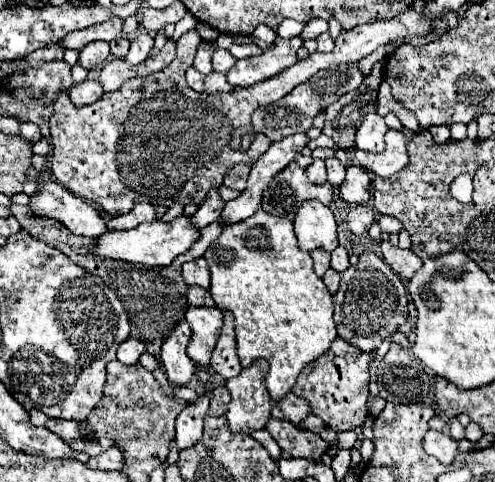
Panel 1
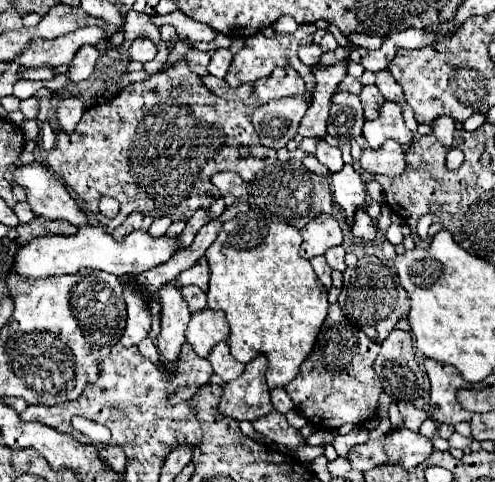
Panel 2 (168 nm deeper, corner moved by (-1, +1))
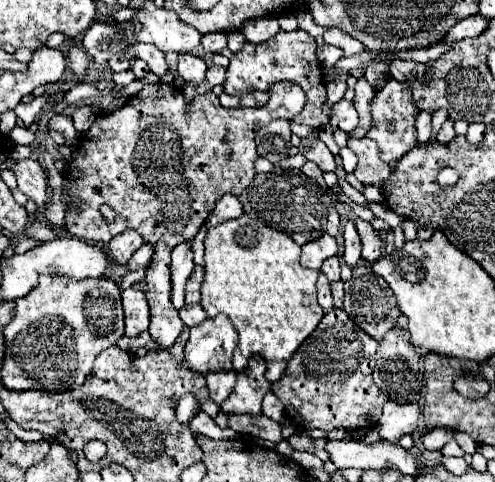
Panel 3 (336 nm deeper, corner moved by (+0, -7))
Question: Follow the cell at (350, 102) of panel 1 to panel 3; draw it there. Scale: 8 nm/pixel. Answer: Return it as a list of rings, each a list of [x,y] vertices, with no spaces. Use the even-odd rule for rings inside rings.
[[[343,98],[333,104],[333,114],[329,120],[329,126],[333,130],[343,130],[345,134],[351,134],[357,128],[357,124],[359,124],[359,118],[357,118],[357,110],[353,102]]]

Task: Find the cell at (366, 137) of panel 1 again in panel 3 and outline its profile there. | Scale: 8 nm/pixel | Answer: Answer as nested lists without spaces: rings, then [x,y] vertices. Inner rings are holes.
[[[389,80],[383,88],[379,88],[375,92],[373,102],[371,102],[371,114],[373,114],[373,126],[367,132],[367,138],[377,142],[379,150],[381,150],[381,158],[385,162],[389,162],[389,164],[397,162],[401,156],[405,156],[405,152],[409,152],[417,146],[415,116],[419,112],[413,108],[411,90],[407,84],[401,84],[397,80]]]

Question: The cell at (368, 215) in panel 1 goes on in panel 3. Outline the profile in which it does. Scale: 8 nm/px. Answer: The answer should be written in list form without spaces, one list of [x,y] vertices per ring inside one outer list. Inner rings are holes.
[[[361,218],[355,220],[355,226],[357,226],[357,232],[359,232],[361,242],[363,242],[363,254],[361,254],[363,260],[375,262],[381,256],[381,246],[383,246],[379,232],[369,222],[365,222]]]

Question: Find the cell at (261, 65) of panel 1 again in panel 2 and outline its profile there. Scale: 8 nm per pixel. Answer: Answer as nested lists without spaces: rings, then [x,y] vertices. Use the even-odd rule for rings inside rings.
[[[304,24],[304,26],[298,26],[296,32],[284,34],[284,36],[282,36],[282,34],[276,34],[276,36],[272,36],[272,38],[266,38],[262,32],[258,32],[258,34],[254,34],[254,36],[246,38],[246,40],[244,40],[244,48],[242,48],[238,54],[234,54],[234,60],[232,60],[230,70],[228,70],[228,74],[226,74],[226,82],[228,82],[232,88],[236,88],[236,86],[240,86],[240,84],[256,82],[256,80],[260,80],[260,78],[270,76],[276,66],[294,66],[294,70],[298,70],[298,72],[302,74],[307,90],[314,88],[315,82],[312,68],[306,66],[306,64],[302,64],[300,58],[298,58],[298,48],[312,44],[314,32],[316,32],[316,26],[314,26],[314,24]]]

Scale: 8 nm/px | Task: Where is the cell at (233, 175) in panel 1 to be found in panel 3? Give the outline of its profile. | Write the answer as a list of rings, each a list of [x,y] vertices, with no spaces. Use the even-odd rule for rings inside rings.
[[[225,194],[225,196],[215,204],[215,210],[213,210],[213,214],[209,214],[205,226],[207,226],[207,228],[217,226],[217,224],[223,224],[225,220],[239,218],[241,214],[243,214],[243,206],[241,206],[239,198],[233,196],[233,194]]]

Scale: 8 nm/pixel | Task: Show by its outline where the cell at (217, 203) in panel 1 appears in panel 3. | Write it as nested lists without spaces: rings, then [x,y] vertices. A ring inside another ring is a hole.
[[[185,240],[173,248],[171,254],[171,282],[173,282],[173,306],[183,308],[183,296],[185,296],[185,282],[189,274],[193,272],[193,240]]]

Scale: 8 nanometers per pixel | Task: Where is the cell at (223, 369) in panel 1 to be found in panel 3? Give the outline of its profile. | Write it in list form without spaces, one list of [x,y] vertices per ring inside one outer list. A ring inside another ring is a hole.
[[[229,370],[229,372],[209,372],[209,376],[207,376],[209,398],[213,398],[217,404],[221,404],[233,392],[235,384],[237,384],[237,374],[233,370]]]

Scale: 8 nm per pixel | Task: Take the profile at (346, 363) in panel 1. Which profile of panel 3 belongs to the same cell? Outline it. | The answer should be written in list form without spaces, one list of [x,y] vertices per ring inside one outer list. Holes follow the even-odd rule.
[[[339,308],[323,316],[315,332],[299,346],[289,360],[285,376],[273,384],[273,394],[285,404],[287,416],[301,428],[333,428],[367,430],[381,416],[383,404],[389,400],[373,382],[373,364],[377,340],[369,338]]]

